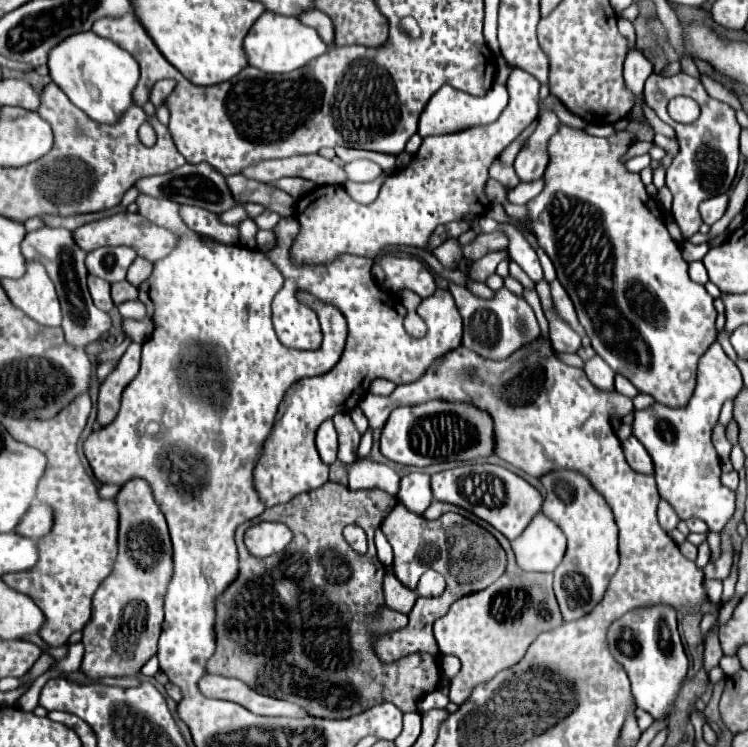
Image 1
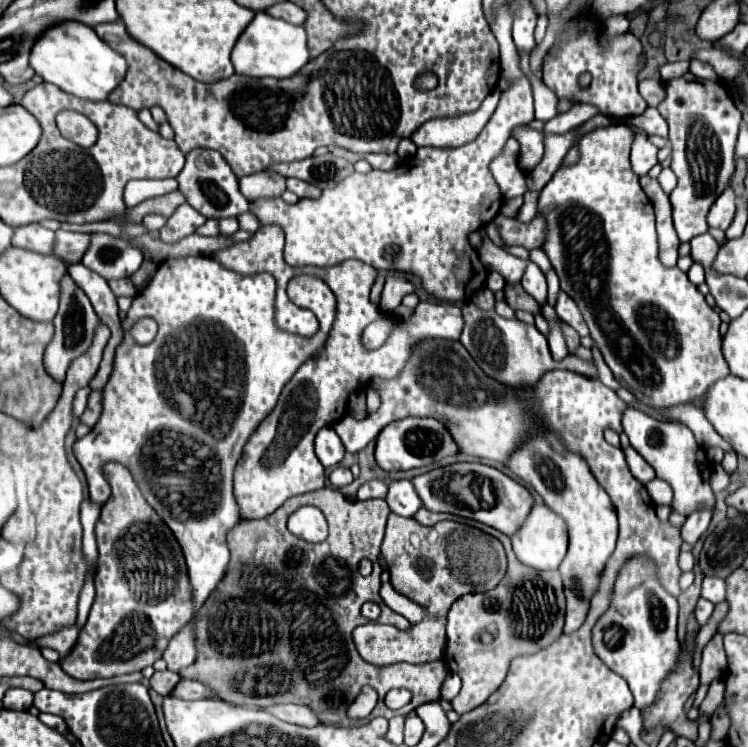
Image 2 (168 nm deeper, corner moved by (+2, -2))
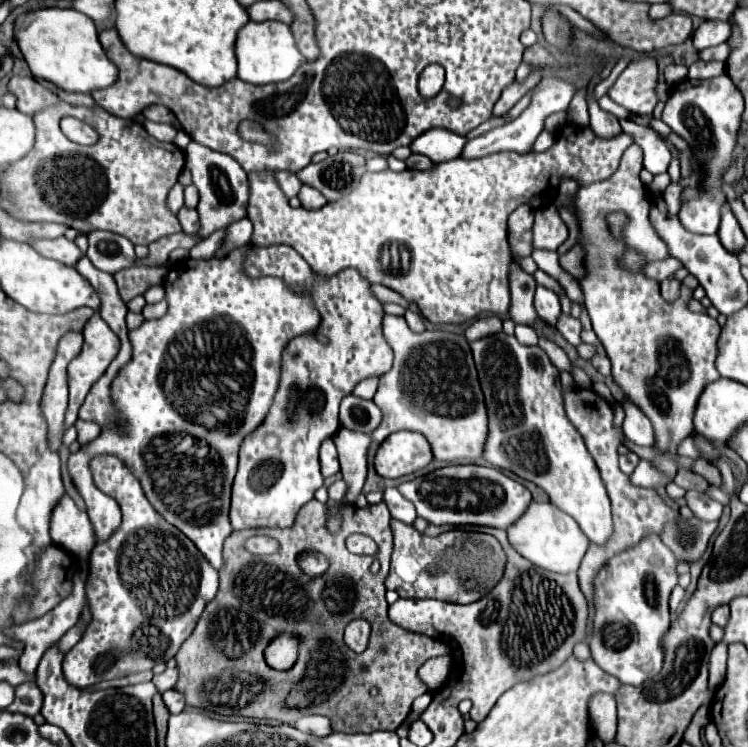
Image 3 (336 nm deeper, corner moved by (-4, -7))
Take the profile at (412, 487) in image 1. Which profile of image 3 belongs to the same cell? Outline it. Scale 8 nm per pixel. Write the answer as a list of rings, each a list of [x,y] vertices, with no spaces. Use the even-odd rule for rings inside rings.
[[[387,487],[383,491],[383,501],[385,501],[385,505],[387,505],[393,519],[399,519],[407,525],[411,525],[415,521],[415,517],[417,517],[415,507],[395,487]]]

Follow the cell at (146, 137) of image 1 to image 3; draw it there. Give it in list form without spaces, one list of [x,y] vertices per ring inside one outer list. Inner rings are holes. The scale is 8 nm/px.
[[[145,121],[143,127],[147,129],[149,135],[153,135],[155,139],[159,141],[165,141],[165,143],[173,143],[175,135],[177,135],[177,129],[173,125],[165,125],[165,123],[153,123],[153,121]]]

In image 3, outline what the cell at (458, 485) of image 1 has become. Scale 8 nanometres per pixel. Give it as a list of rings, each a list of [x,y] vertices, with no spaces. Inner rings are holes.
[[[447,465],[423,477],[401,483],[399,493],[411,499],[419,517],[435,525],[491,525],[507,529],[531,503],[531,493],[495,467]]]

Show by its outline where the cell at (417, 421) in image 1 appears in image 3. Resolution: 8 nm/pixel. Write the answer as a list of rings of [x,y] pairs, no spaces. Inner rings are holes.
[[[397,431],[375,453],[375,469],[381,477],[401,477],[423,469],[431,461],[431,449],[421,433]]]

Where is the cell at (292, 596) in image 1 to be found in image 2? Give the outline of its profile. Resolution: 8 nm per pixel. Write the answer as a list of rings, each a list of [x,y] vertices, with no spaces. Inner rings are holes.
[[[325,486],[289,498],[267,518],[241,520],[227,534],[231,550],[229,570],[195,620],[197,660],[179,672],[181,678],[199,680],[221,694],[221,700],[237,706],[265,708],[281,702],[303,704],[319,716],[319,722],[335,726],[359,726],[375,716],[405,716],[417,706],[437,700],[449,672],[445,662],[437,660],[437,666],[411,666],[401,662],[379,668],[367,664],[351,640],[353,628],[365,624],[361,606],[367,600],[381,606],[379,624],[397,628],[411,626],[409,620],[383,604],[379,596],[379,562],[373,562],[369,576],[359,574],[361,558],[379,556],[389,512],[385,500],[347,500],[339,490]],[[303,504],[317,506],[327,516],[329,536],[325,542],[311,544],[287,530],[289,514]],[[363,686],[377,690],[379,702],[367,718],[353,720],[347,716],[347,708]],[[391,688],[411,690],[411,704],[389,710],[383,698]]]

